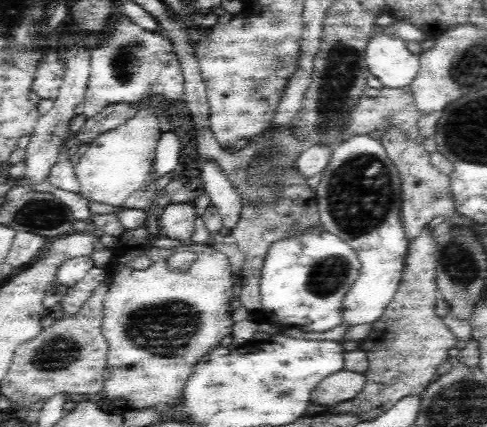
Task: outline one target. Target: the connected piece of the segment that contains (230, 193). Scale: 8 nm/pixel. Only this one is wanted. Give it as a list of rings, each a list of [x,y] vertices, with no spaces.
[[[207,160],[205,164],[199,164],[199,168],[201,168],[201,180],[205,182],[205,190],[211,196],[211,204],[219,210],[223,218],[223,228],[233,230],[235,224],[241,220],[243,212],[239,194],[235,192],[235,188],[225,178],[223,170],[219,170],[217,164]]]

